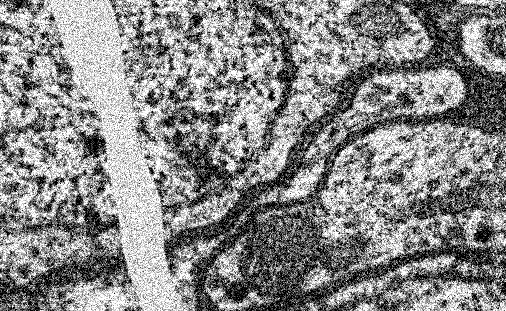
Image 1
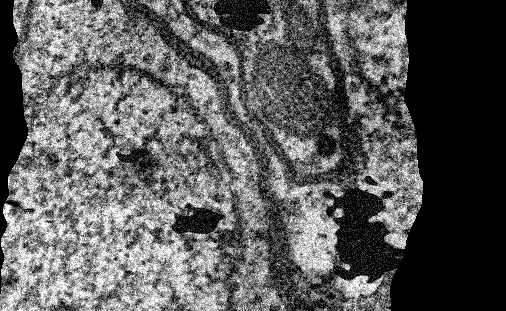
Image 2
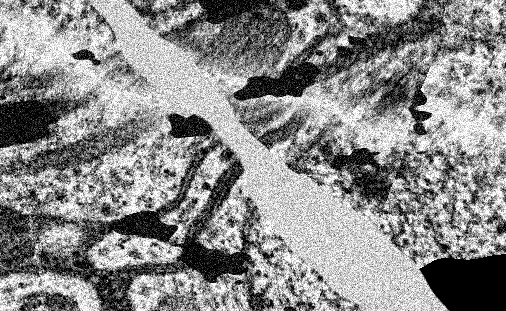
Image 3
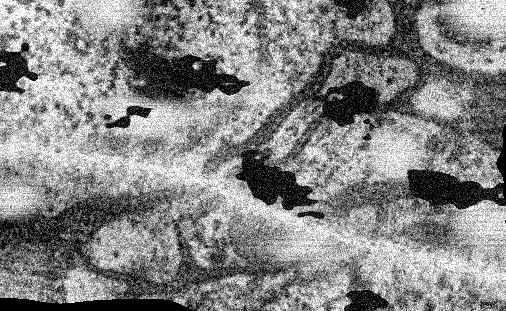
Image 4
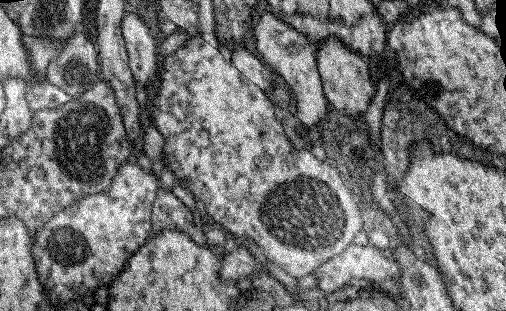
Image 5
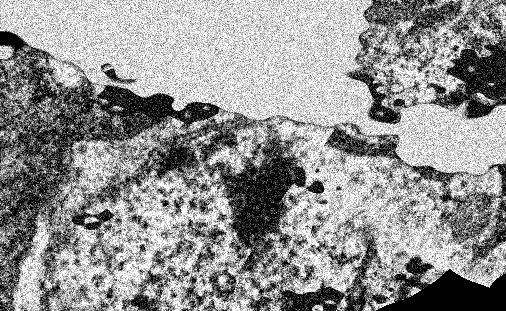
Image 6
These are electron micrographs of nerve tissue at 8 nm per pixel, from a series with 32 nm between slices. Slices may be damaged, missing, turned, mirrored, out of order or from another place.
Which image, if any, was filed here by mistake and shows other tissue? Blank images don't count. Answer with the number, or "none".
5

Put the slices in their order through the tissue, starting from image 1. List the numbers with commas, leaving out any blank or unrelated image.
1, 2, 3, 4, 6

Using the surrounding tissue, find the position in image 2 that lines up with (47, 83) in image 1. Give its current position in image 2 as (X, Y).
(91, 267)

